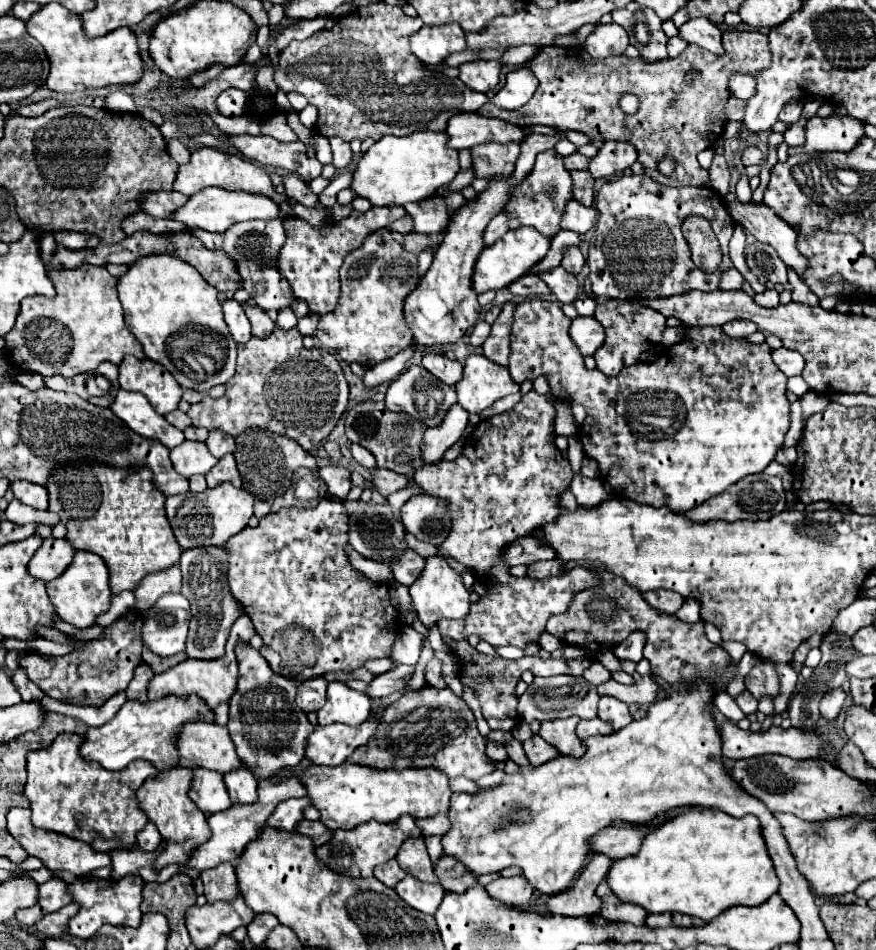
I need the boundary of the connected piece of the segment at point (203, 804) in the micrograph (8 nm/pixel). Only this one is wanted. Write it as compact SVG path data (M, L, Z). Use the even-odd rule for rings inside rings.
M200 767L194 769L194 779L188 795L204 813L216 813L232 805L222 775L210 769L200 769Z

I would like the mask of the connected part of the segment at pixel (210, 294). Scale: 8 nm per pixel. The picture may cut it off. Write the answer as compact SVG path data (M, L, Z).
M156 253L156 255L146 255L140 257L138 261L128 267L116 283L120 303L124 307L124 319L128 329L134 333L134 337L142 343L144 353L148 359L158 361L164 365L176 381L186 387L186 389L196 389L196 391L208 391L210 387L218 383L226 383L236 371L237 344L228 347L230 353L225 360L224 367L218 371L196 371L186 373L184 369L176 369L166 353L166 337L180 333L186 325L202 325L202 327L216 332L220 335L229 336L228 325L224 320L222 305L218 301L218 291L204 281L204 277L188 265L186 261L170 255L170 253Z

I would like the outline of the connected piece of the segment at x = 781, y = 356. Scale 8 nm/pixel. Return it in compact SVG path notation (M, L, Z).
M786 347L774 349L774 351L772 351L772 359L774 359L774 363L778 365L778 369L780 369L786 377L800 375L802 369L804 369L802 355L800 355L798 351L792 351L792 349L786 349Z

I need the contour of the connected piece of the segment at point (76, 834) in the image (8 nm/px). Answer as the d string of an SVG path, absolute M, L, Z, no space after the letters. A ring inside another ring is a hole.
M66 733L62 737L56 737L56 741L44 749L30 751L26 755L28 761L28 781L24 785L24 793L30 801L32 809L32 823L40 829L48 829L78 841L84 841L92 845L96 851L110 851L110 849L134 849L136 835L144 829L148 823L146 813L138 807L136 789L146 781L146 777L152 777L156 773L154 765L148 761L132 761L128 769L122 769L118 773L110 773L108 769L102 769L102 765L94 765L92 761L86 761L79 753L84 735Z

